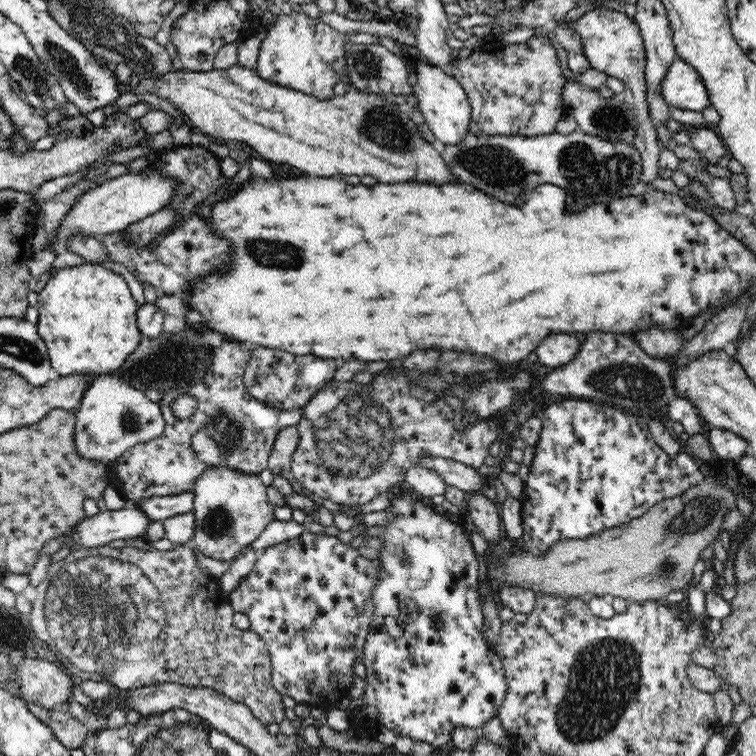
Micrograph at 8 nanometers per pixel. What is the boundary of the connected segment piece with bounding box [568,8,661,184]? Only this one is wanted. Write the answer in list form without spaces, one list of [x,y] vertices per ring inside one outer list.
[[[596,8],[585,12],[577,20],[570,20],[570,29],[576,29],[584,55],[588,57],[591,68],[604,72],[608,77],[616,77],[624,83],[624,90],[621,95],[623,102],[628,105],[630,111],[636,115],[636,127],[638,132],[633,140],[633,146],[640,152],[643,172],[640,180],[652,184],[658,177],[658,162],[660,155],[660,141],[653,124],[650,108],[647,102],[647,82],[644,70],[646,70],[646,53],[640,29],[635,19],[629,18],[625,12],[614,11],[608,8]]]

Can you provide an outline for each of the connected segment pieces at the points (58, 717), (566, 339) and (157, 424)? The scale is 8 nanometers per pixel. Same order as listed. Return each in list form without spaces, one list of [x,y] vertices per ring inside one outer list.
[[[50,710],[47,725],[53,730],[57,739],[70,750],[81,747],[89,736],[84,724],[68,711],[53,712]]]
[[[556,332],[544,338],[536,347],[539,362],[549,368],[556,368],[569,364],[580,350],[580,340],[574,334]]]
[[[115,373],[92,375],[90,388],[84,392],[80,408],[74,414],[76,449],[84,457],[107,465],[133,446],[158,438],[166,426],[160,405]]]

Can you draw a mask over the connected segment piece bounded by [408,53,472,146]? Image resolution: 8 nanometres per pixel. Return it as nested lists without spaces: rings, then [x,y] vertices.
[[[410,53],[408,59],[414,82],[413,94],[418,101],[417,108],[436,140],[444,146],[454,146],[453,144],[463,141],[470,134],[469,126],[472,121],[472,106],[463,87],[444,68],[415,59],[413,53]]]

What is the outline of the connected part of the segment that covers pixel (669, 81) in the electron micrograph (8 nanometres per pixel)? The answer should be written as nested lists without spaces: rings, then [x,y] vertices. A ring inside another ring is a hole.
[[[681,58],[674,59],[667,68],[660,84],[660,95],[670,108],[702,112],[712,107],[698,71]]]

